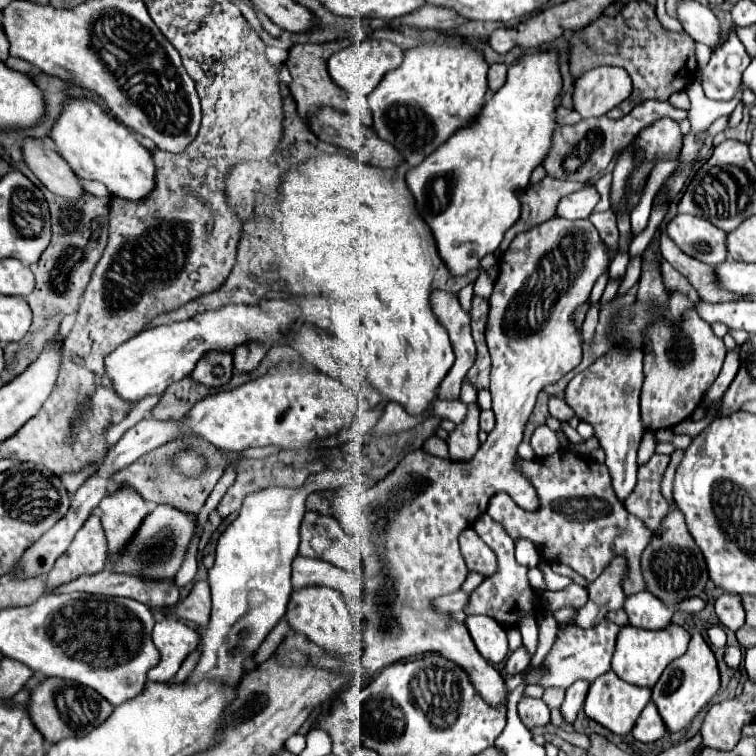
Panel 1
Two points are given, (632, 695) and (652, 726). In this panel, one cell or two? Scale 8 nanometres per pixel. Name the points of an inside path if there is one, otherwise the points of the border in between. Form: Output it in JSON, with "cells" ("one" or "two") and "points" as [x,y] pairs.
{"cells":"two","points":[[630,733],[638,721],[641,711],[651,700]]}

